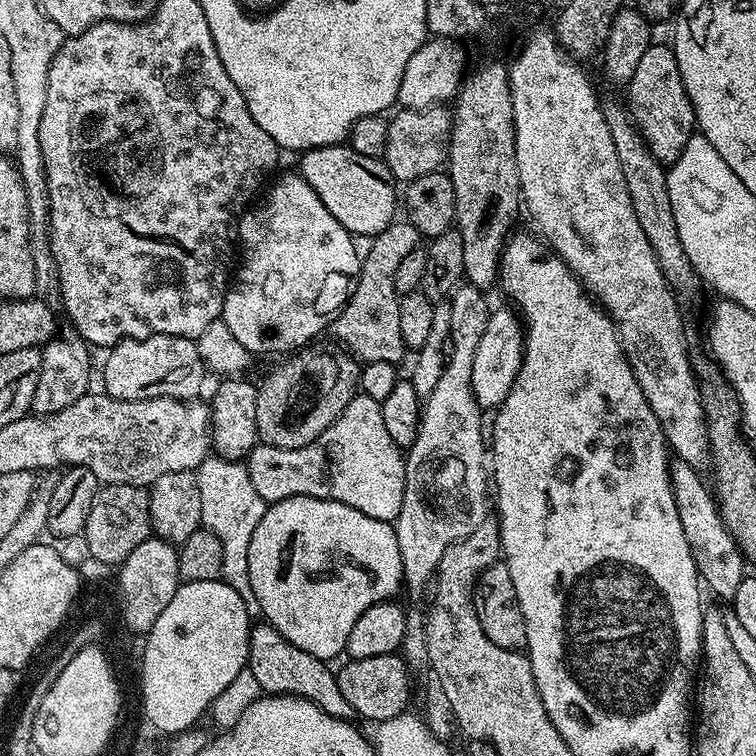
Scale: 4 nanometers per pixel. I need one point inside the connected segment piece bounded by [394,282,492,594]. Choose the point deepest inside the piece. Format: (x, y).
(446, 497)

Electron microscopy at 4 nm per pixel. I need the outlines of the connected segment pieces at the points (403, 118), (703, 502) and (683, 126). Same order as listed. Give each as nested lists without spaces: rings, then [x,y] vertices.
[[[444,106],[435,108],[405,108],[397,111],[396,117],[388,120],[386,150],[383,162],[390,170],[392,179],[407,182],[422,174],[430,174],[441,167],[442,157],[448,147],[448,137],[452,134],[452,118]]]
[[[677,458],[669,463],[669,472],[678,520],[690,552],[694,555],[696,571],[707,589],[709,587],[724,602],[730,602],[746,575],[746,558],[725,526],[724,519],[720,516],[719,503],[709,485],[707,488],[702,480],[703,475]]]
[[[653,42],[638,61],[634,78],[630,78],[626,85],[626,92],[628,111],[644,136],[648,149],[665,165],[671,166],[686,150],[686,142],[696,128],[696,115],[682,82],[682,70],[678,70],[676,51],[667,43]]]

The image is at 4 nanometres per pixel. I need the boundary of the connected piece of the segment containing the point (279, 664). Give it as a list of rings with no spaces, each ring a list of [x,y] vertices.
[[[267,622],[257,623],[253,627],[246,668],[258,680],[261,693],[269,696],[301,696],[334,718],[353,719],[350,703],[346,702],[338,688],[335,671],[325,661],[314,658],[314,654],[306,654],[298,650],[298,646],[286,642],[286,638],[282,638],[282,634],[278,634],[278,630],[274,630]]]

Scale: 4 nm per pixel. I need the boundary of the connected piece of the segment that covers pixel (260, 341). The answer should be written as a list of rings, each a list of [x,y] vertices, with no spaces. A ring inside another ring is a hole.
[[[284,176],[270,188],[264,208],[253,207],[240,218],[238,244],[244,247],[244,257],[241,260],[239,257],[234,279],[224,296],[222,319],[248,352],[291,354],[311,345],[315,341],[312,339],[323,328],[325,331],[347,304],[354,284],[351,279],[344,280],[344,276],[355,278],[360,275],[362,256],[359,251],[356,253],[357,241],[352,233],[342,227],[326,206],[322,206],[322,198],[314,194],[314,186],[310,186],[303,176]]]

